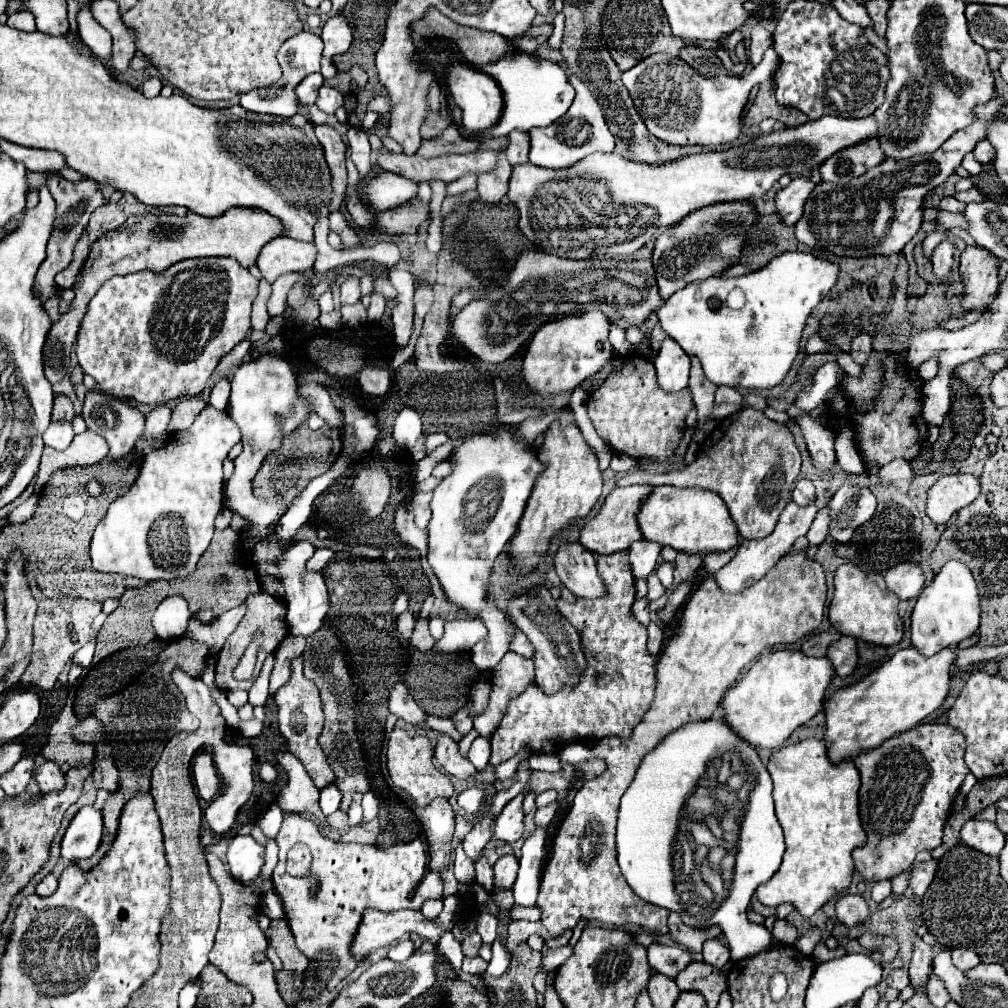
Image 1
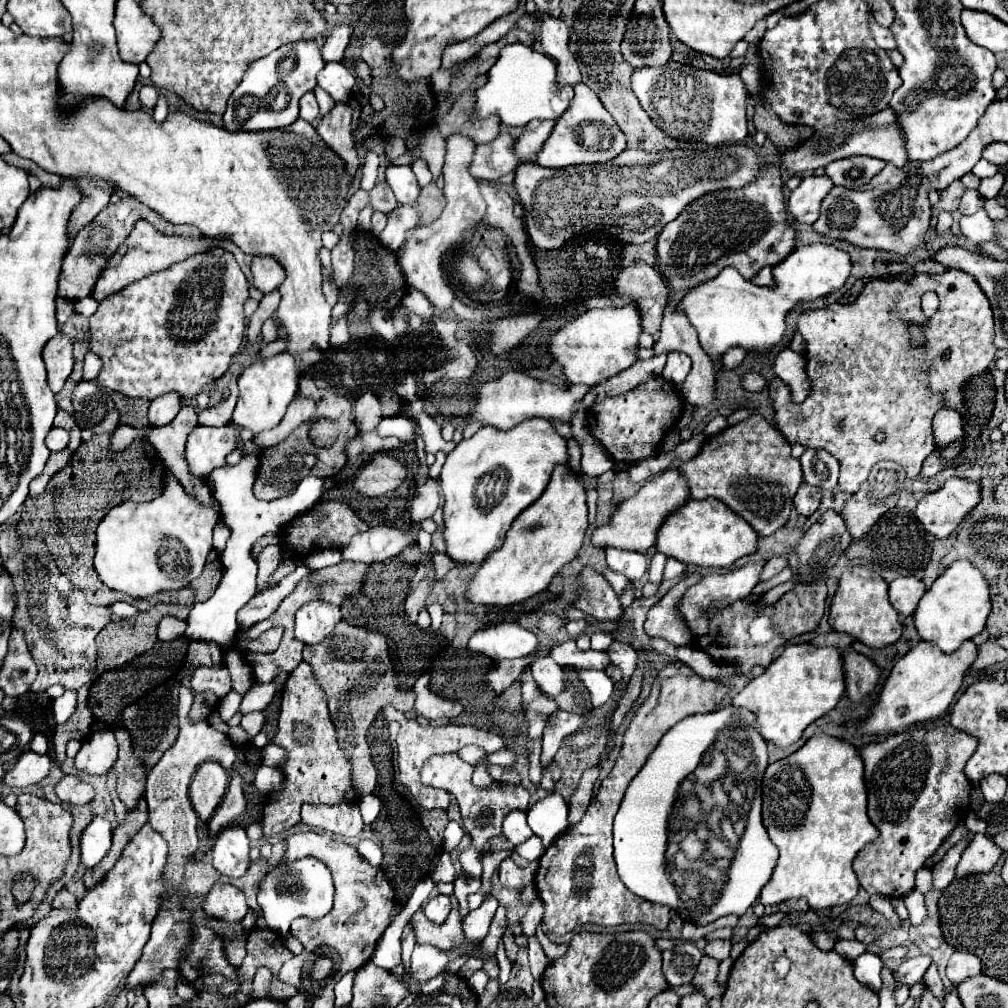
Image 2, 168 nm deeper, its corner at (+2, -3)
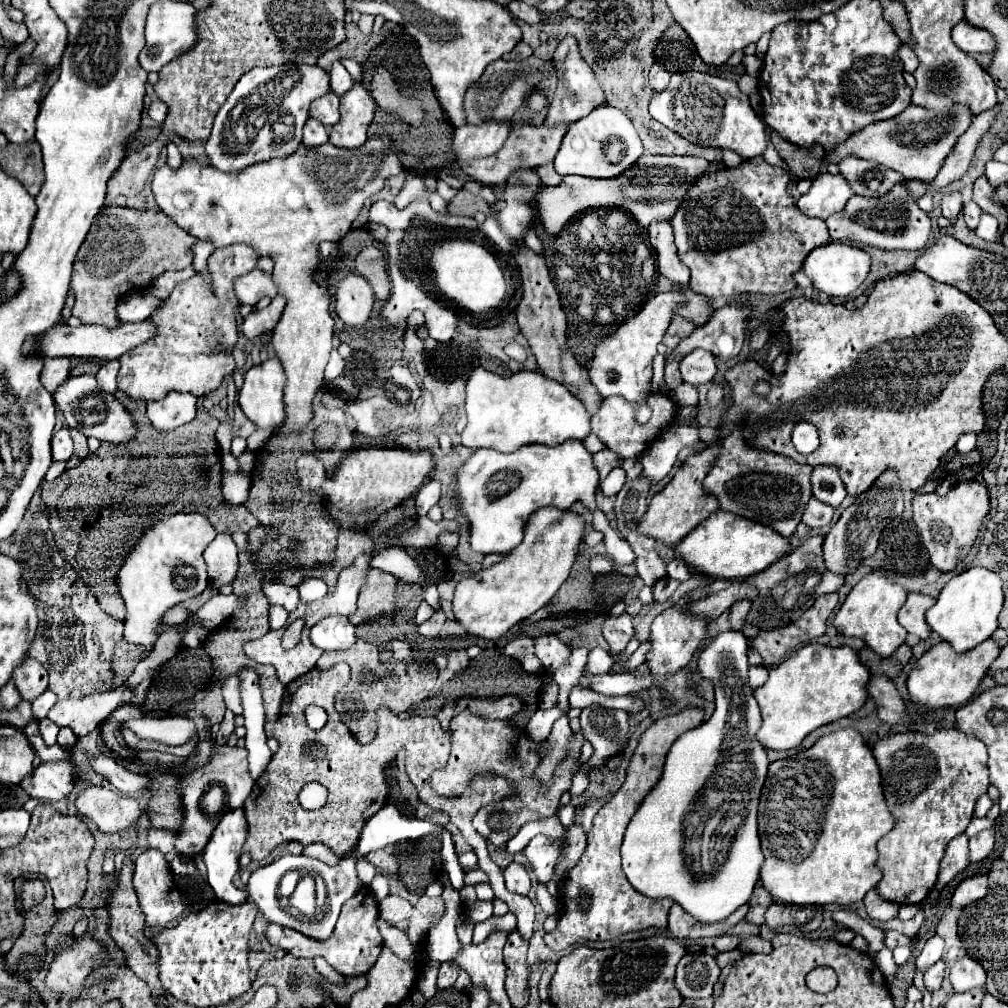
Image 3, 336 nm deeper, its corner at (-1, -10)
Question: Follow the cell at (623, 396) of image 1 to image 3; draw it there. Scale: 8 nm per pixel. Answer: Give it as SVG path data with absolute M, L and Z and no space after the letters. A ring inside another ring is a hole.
M653 393L649 397L649 405L653 409L653 415L649 419L649 423L639 425L635 421L635 409L637 409L635 405L631 405L629 401L623 401L621 397L607 397L607 399L603 399L597 415L591 417L591 431L607 445L607 449L615 451L619 457L623 457L623 459L639 457L641 453L647 451L651 441L655 441L655 437L675 419L675 411L677 411L671 397L663 395L663 393Z

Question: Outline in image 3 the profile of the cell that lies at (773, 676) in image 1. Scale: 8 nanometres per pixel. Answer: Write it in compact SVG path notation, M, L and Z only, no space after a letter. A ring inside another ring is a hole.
M809 643L793 657L769 671L763 687L755 689L755 699L761 709L761 729L757 739L765 749L795 749L813 729L839 721L861 709L869 697L869 669L859 661L851 647L829 647Z

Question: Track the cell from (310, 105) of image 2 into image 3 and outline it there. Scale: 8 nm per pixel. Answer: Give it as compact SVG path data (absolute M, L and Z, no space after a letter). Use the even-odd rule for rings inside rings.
M309 119L305 129L303 129L303 141L301 143L307 147L319 147L327 141L329 141L329 133L327 133L325 125L319 123L317 119Z

